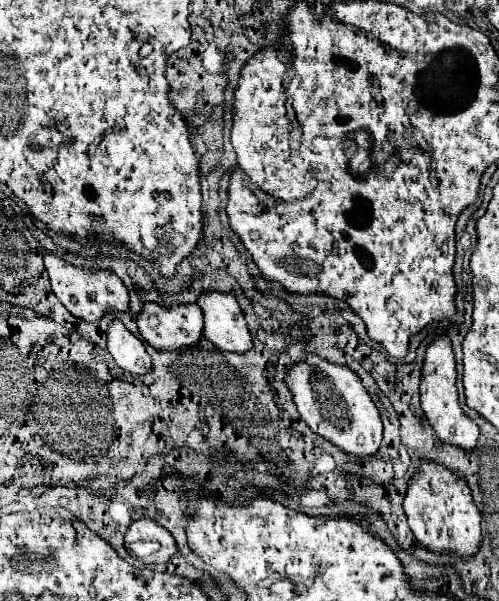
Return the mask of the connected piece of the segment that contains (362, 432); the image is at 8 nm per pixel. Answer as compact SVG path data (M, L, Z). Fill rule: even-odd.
M309 354L305 362L299 362L287 370L287 386L293 392L301 418L315 434L357 458L369 458L379 452L383 440L379 410L363 388L359 376L347 366L335 366L315 354Z

